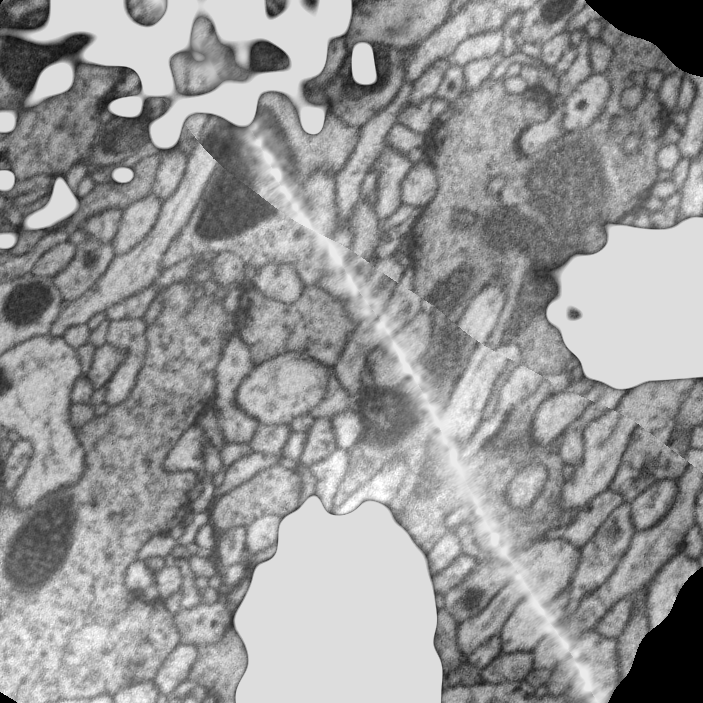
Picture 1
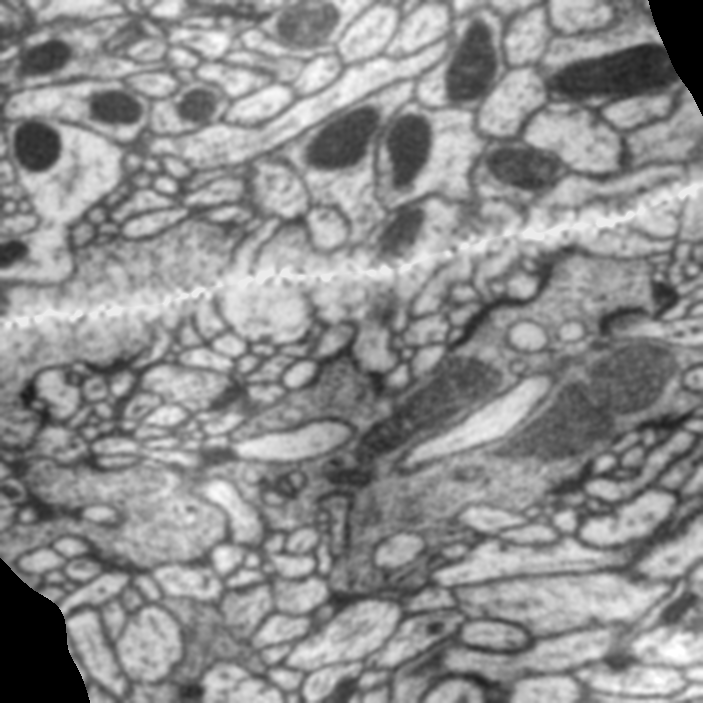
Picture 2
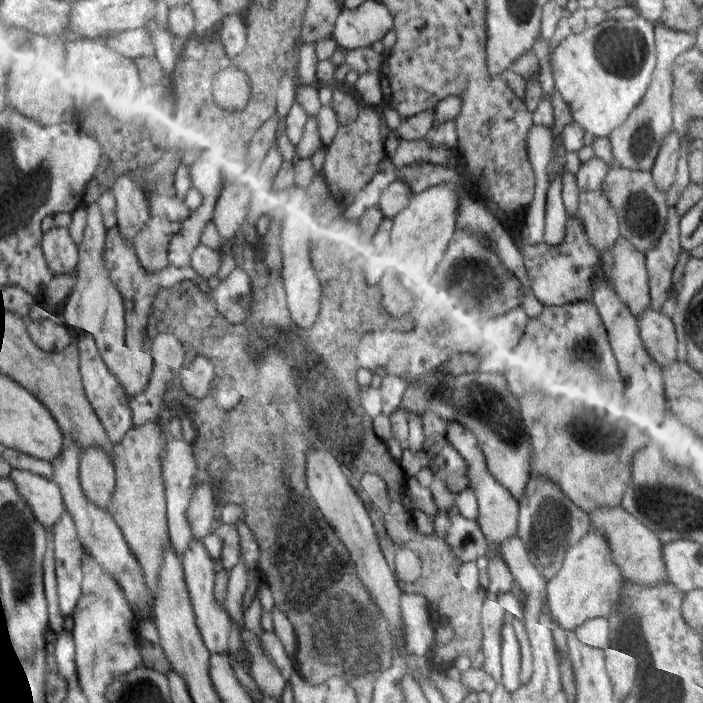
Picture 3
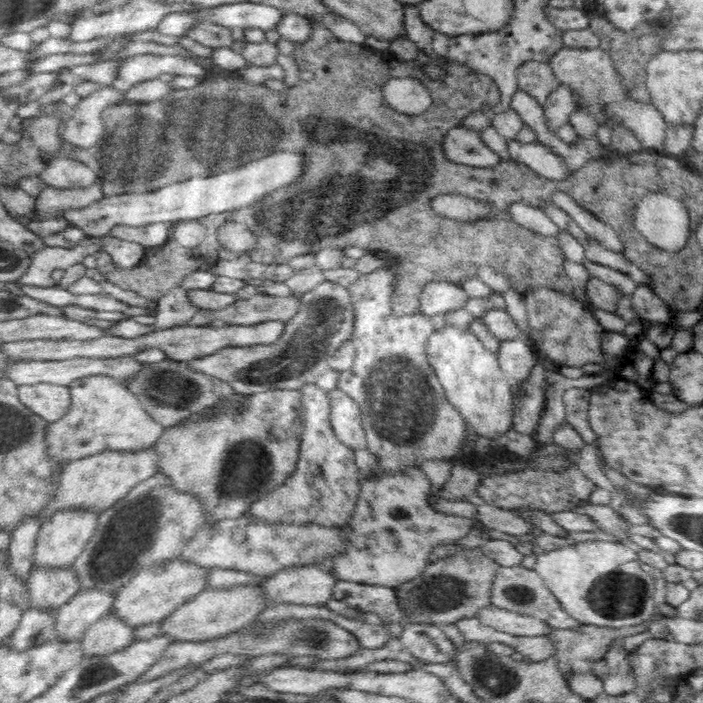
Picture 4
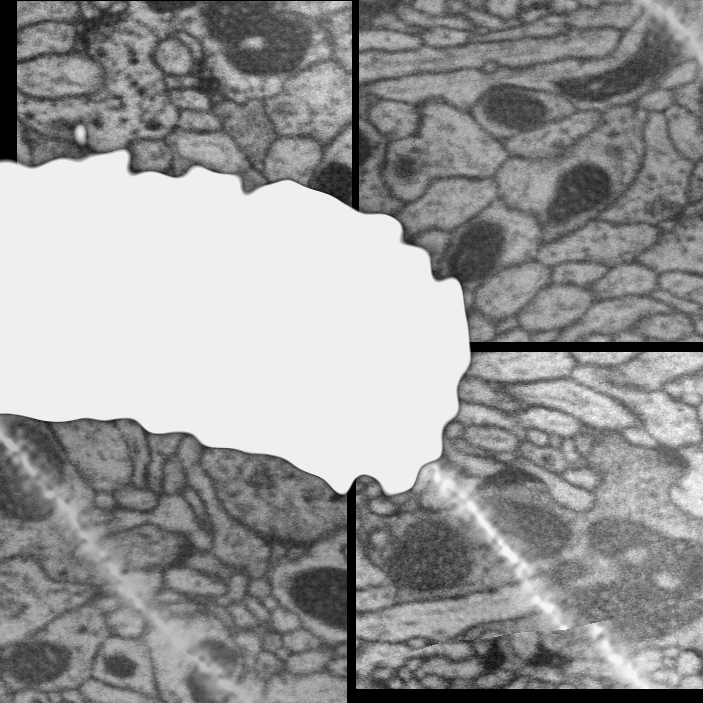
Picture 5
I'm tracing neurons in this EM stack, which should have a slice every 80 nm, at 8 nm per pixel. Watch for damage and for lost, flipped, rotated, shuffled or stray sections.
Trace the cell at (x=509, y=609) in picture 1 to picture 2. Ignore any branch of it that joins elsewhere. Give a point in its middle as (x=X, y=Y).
(x=275, y=628)

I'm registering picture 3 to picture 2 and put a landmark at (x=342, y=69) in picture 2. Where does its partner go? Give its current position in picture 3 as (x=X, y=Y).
(x=655, y=357)

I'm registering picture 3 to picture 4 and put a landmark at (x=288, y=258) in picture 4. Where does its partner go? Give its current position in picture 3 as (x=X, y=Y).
(x=382, y=442)

